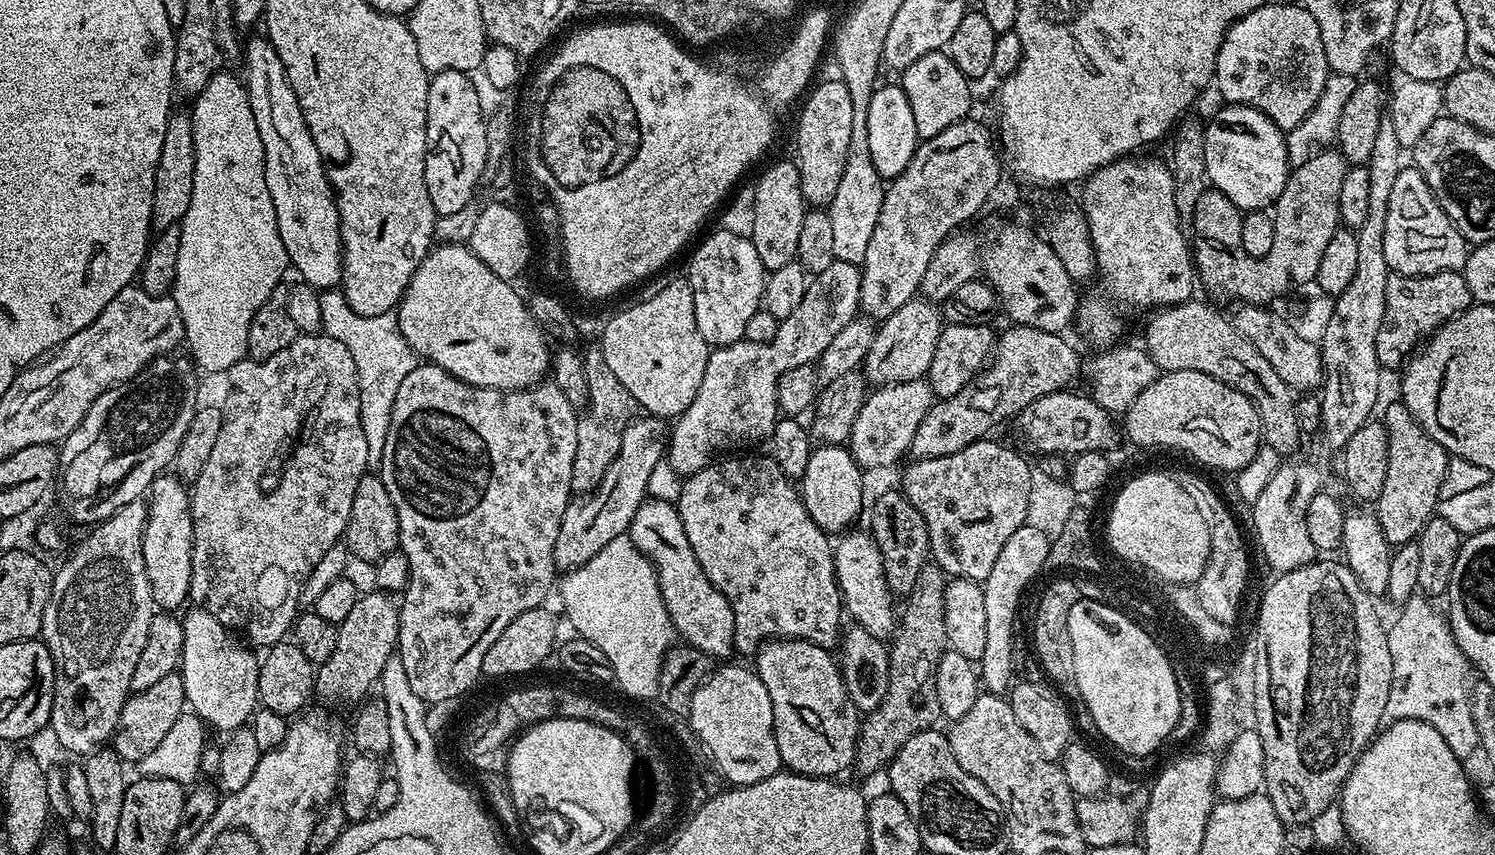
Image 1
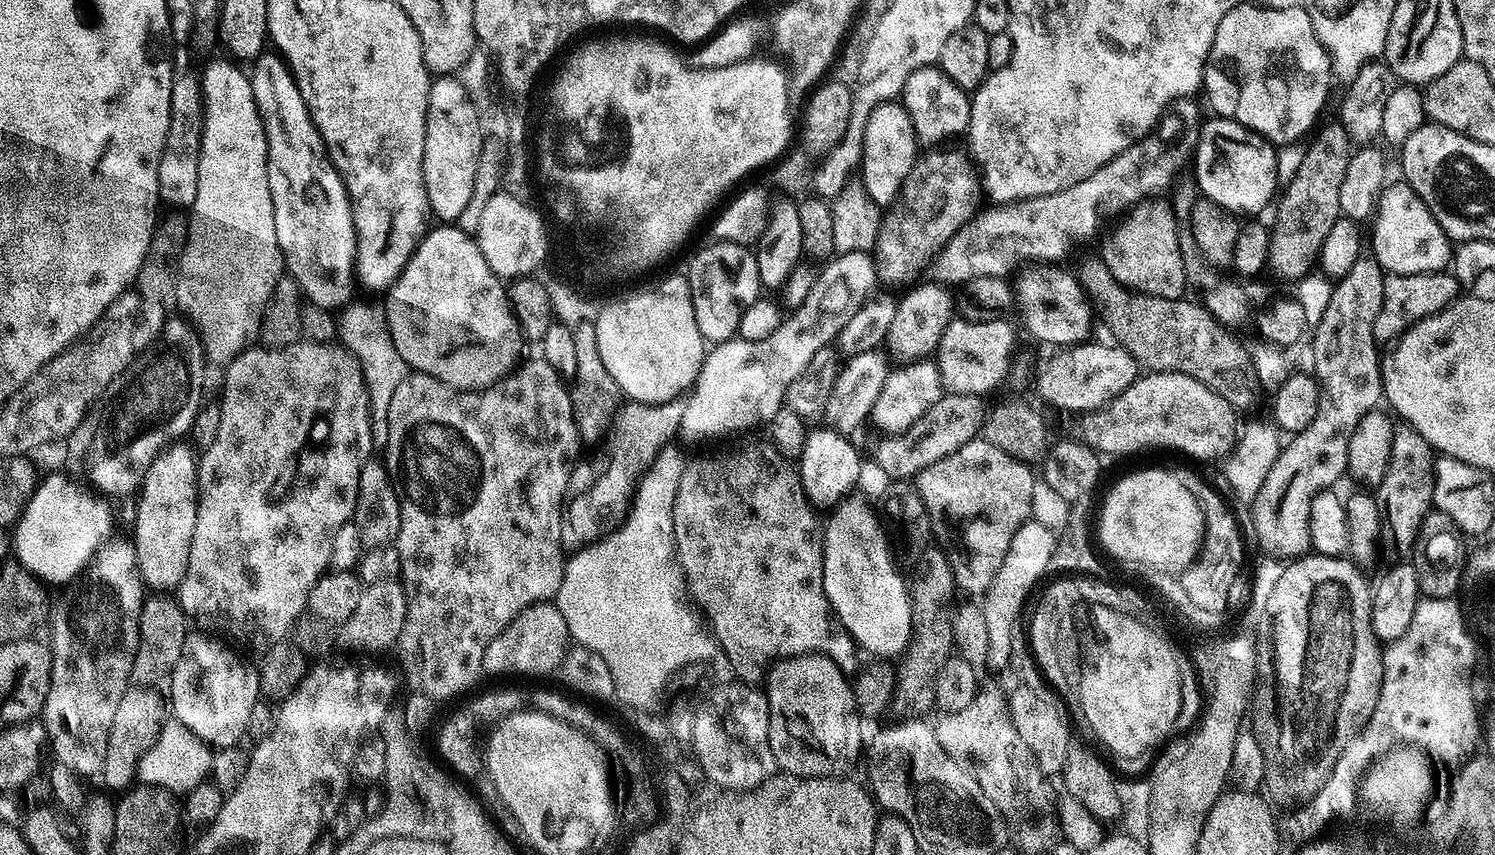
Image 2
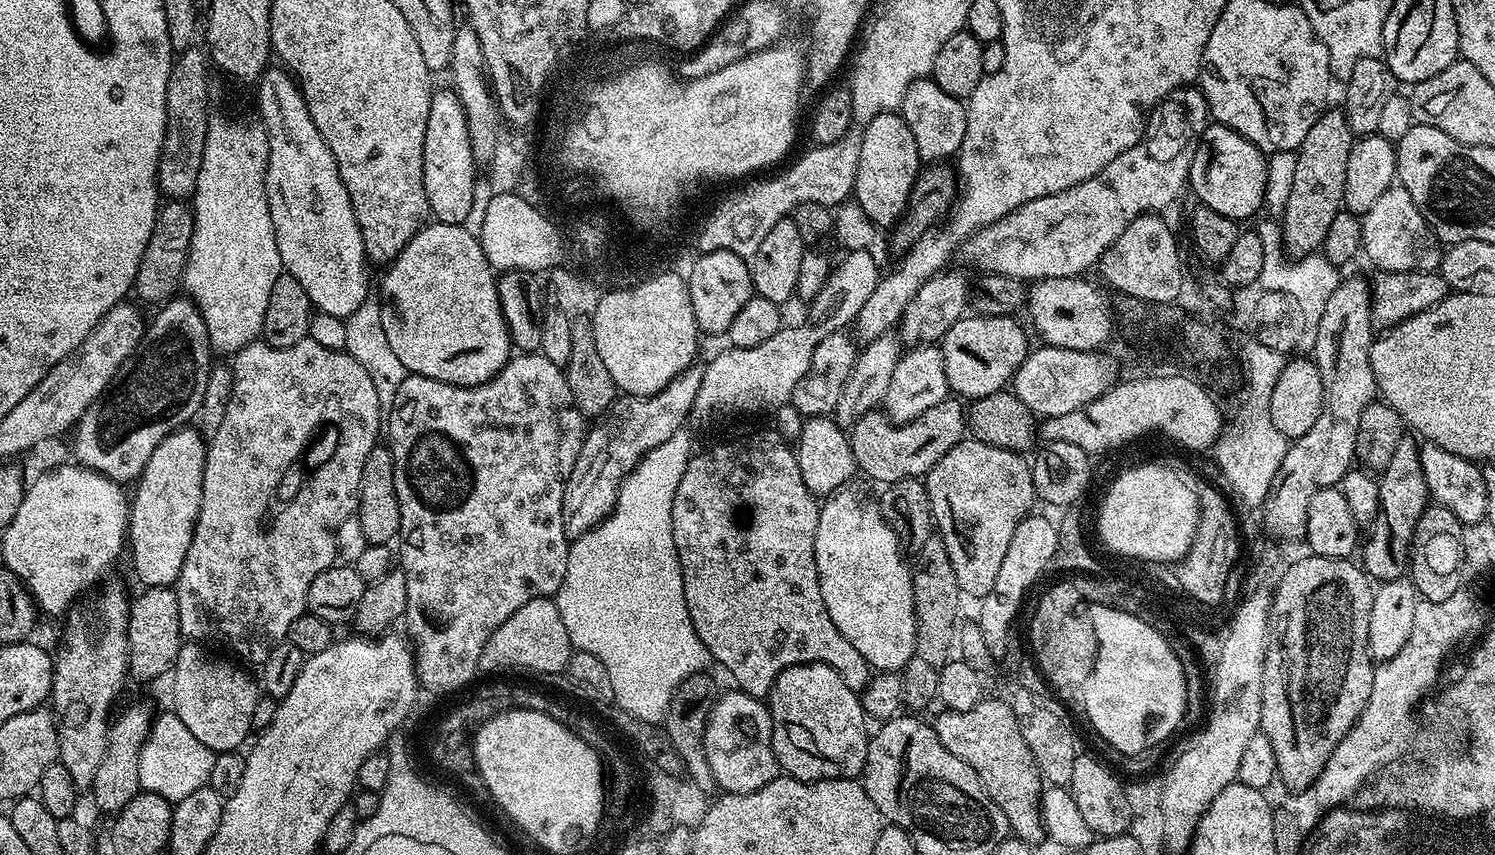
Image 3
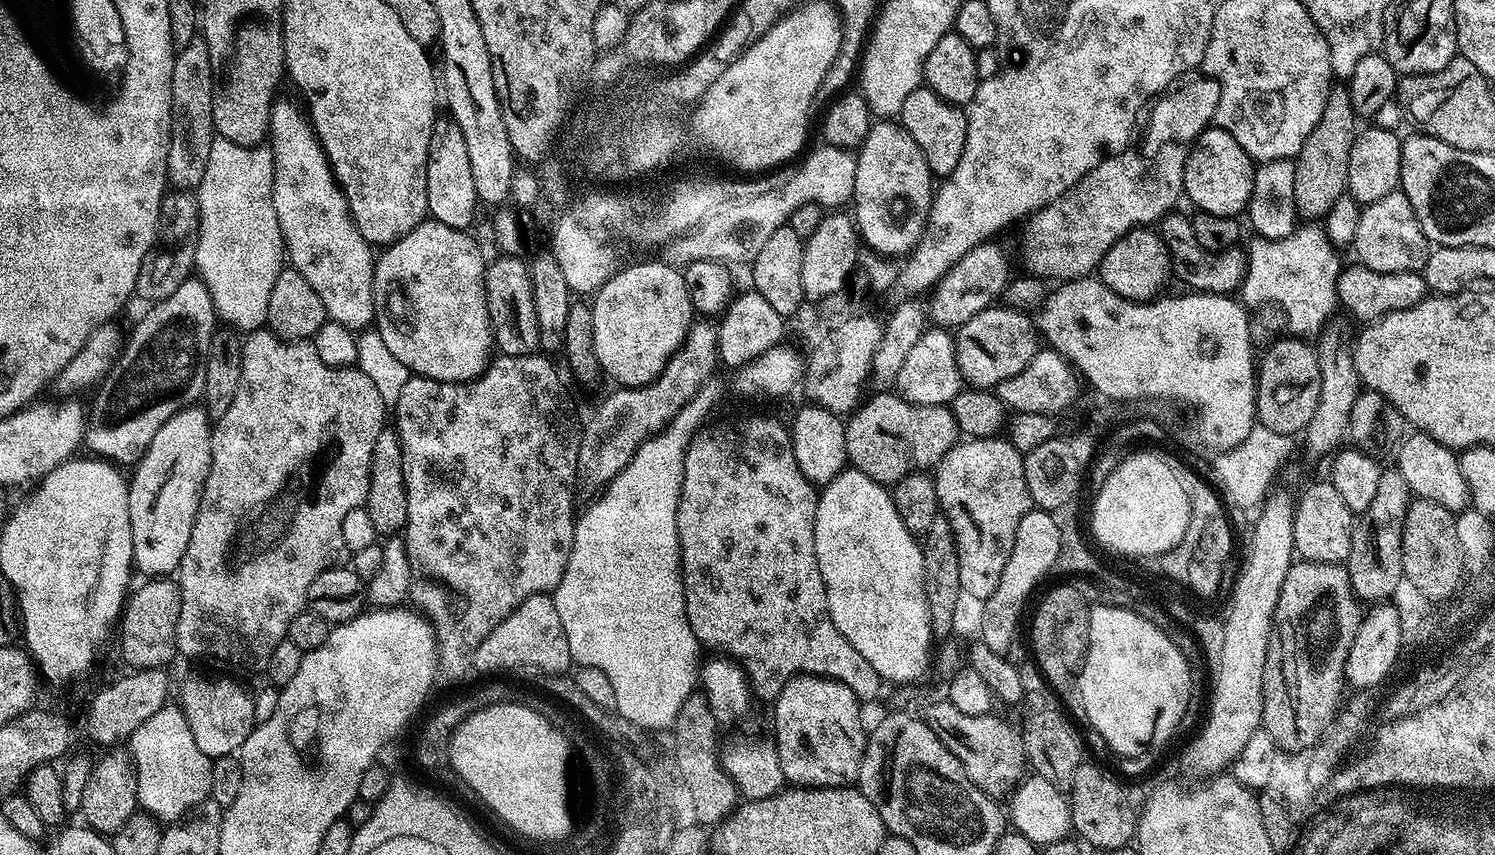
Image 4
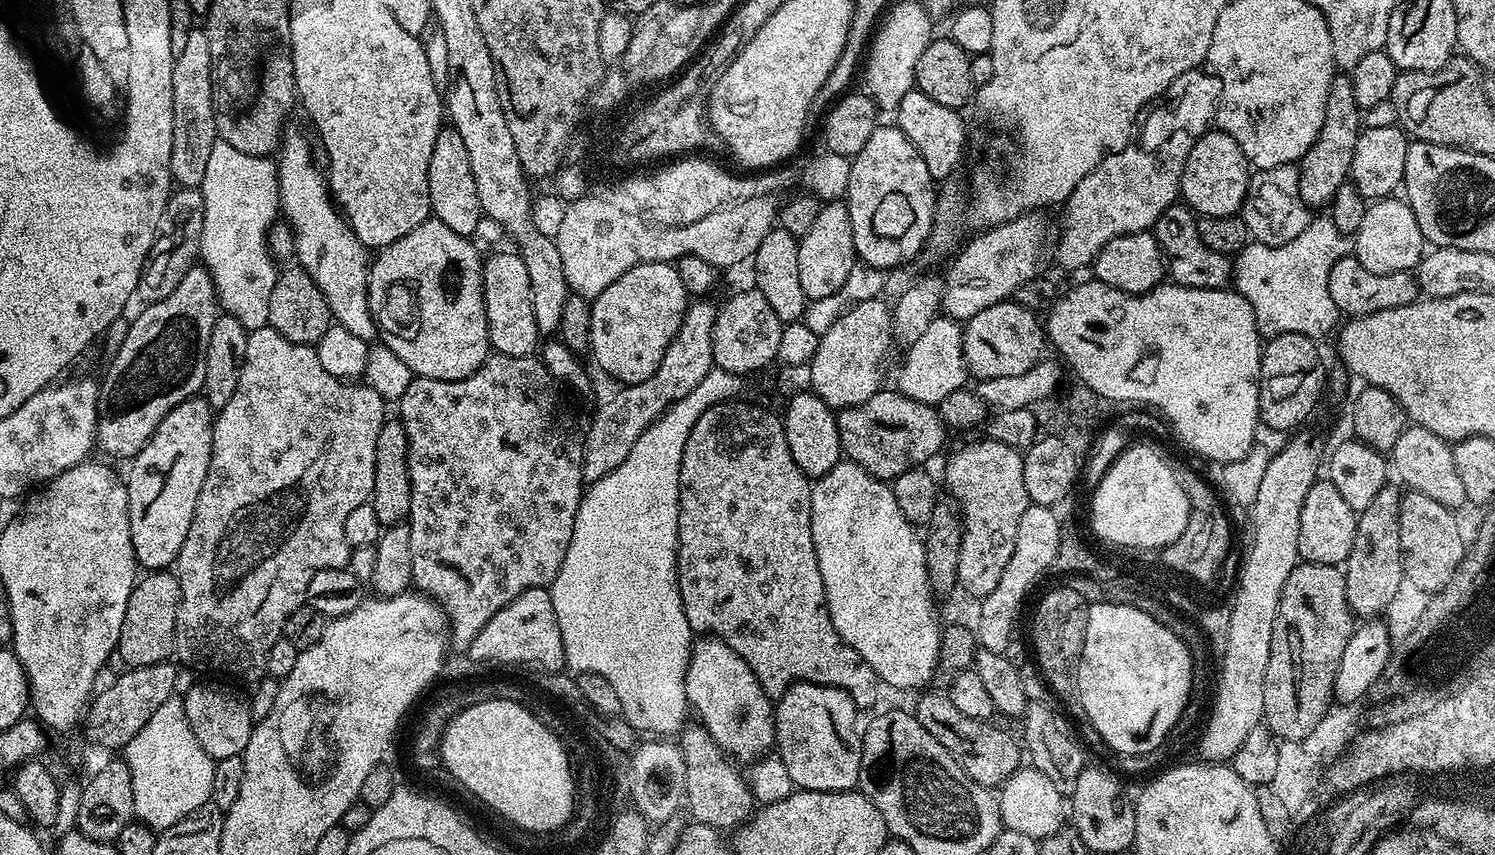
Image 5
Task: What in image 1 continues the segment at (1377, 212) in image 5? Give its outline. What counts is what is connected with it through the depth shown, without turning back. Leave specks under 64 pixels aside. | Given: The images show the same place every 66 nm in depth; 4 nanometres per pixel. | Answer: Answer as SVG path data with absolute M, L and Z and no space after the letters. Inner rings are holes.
M1414 166L1401 167L1398 178L1394 178L1394 190L1390 190L1390 202L1386 214L1384 249L1389 269L1401 276L1429 276L1435 272L1455 272L1463 269L1468 261L1470 251L1468 241L1456 229L1455 222L1444 213L1442 206L1434 198L1430 186L1424 181L1424 175Z

